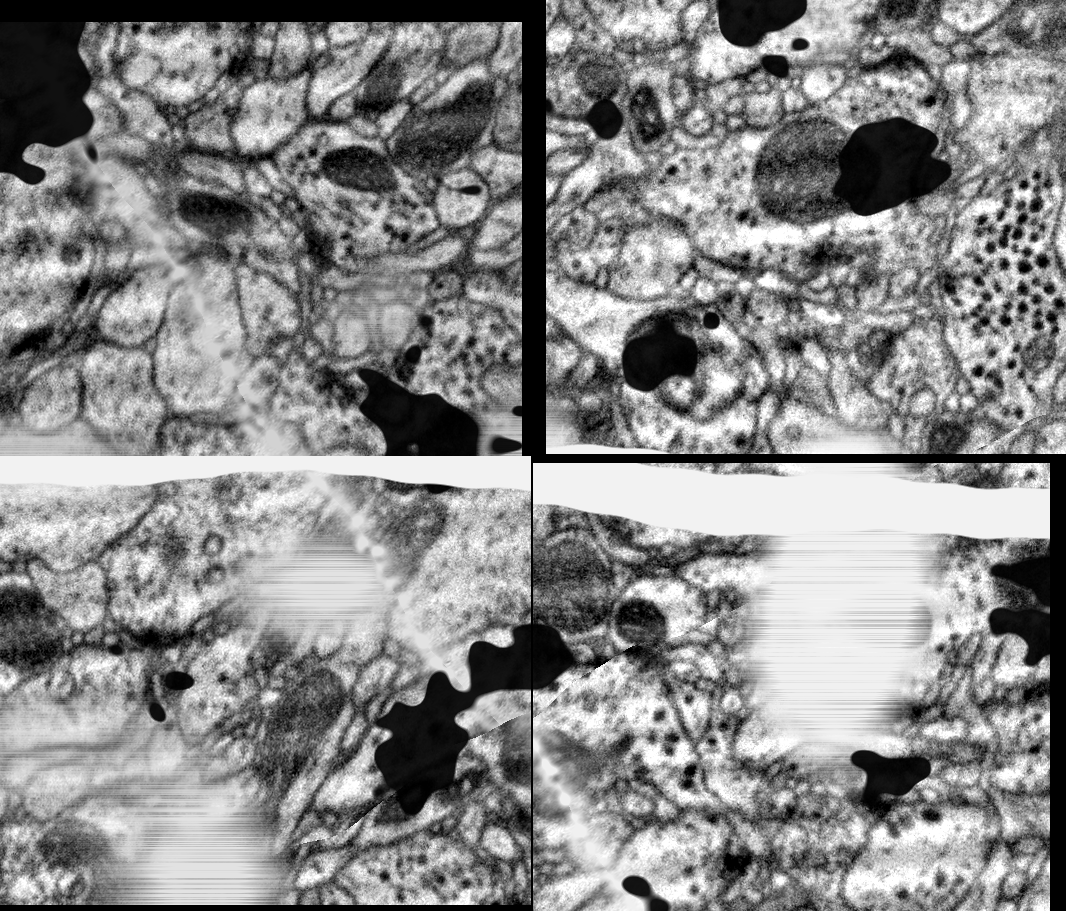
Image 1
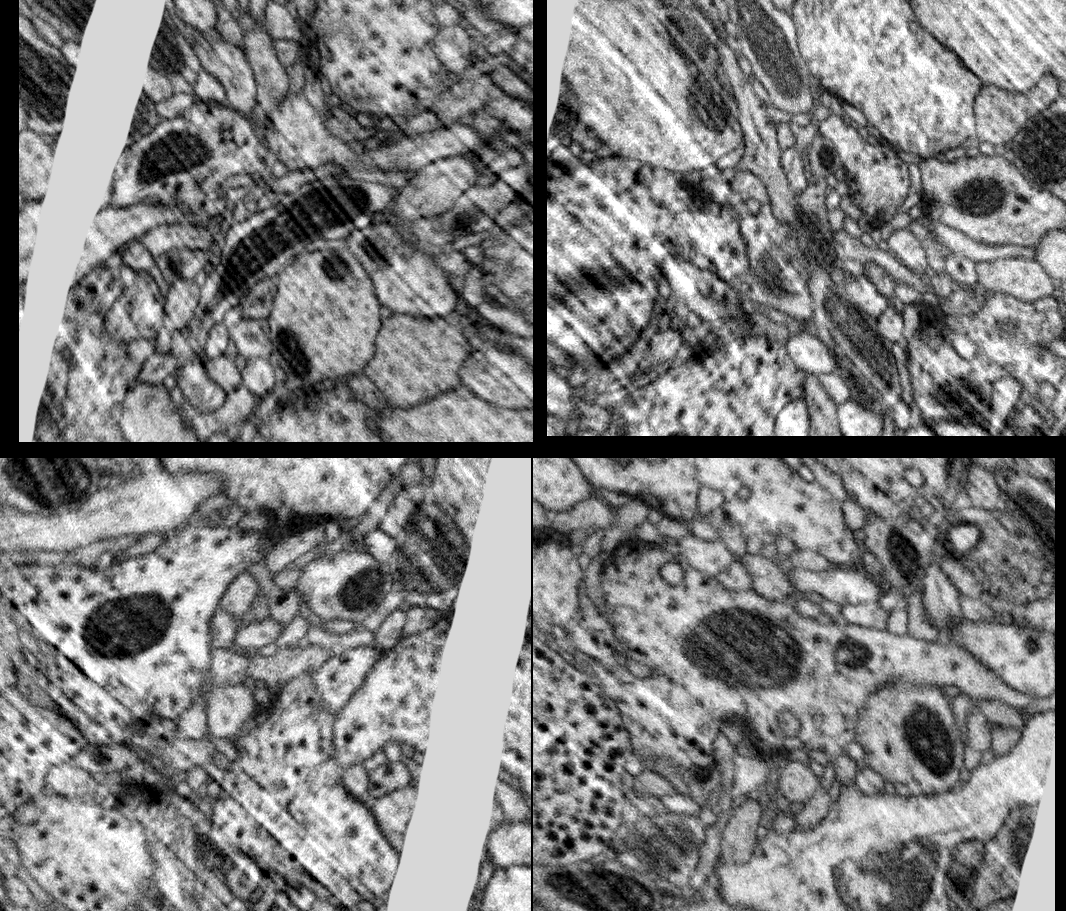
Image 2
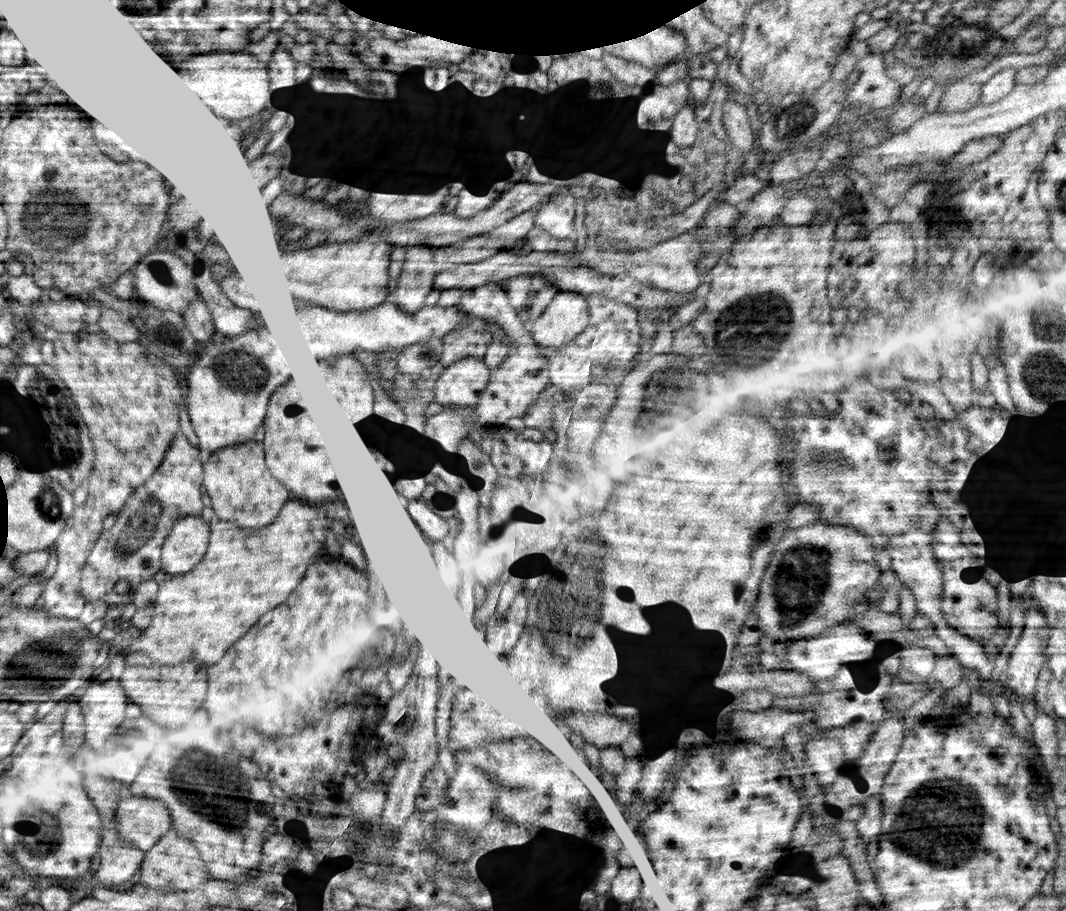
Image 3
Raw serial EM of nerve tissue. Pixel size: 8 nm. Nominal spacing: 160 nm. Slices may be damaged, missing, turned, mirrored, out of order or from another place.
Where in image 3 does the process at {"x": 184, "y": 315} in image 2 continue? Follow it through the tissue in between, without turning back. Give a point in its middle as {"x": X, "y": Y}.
{"x": 461, "y": 385}

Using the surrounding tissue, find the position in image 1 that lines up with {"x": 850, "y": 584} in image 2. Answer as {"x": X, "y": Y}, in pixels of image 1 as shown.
{"x": 697, "y": 105}

